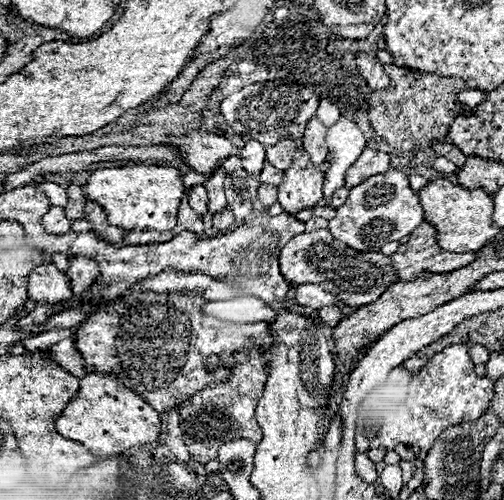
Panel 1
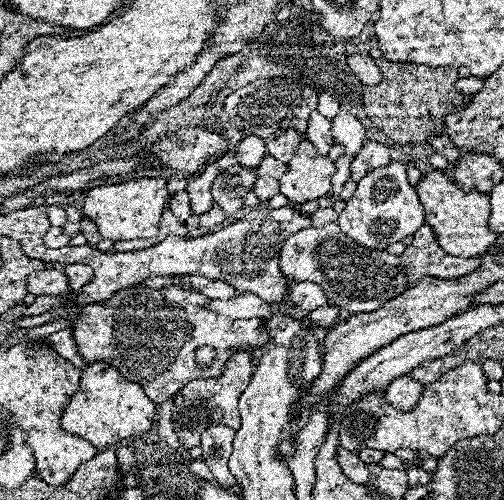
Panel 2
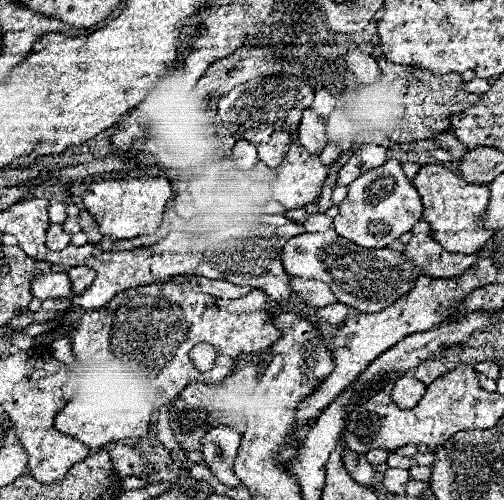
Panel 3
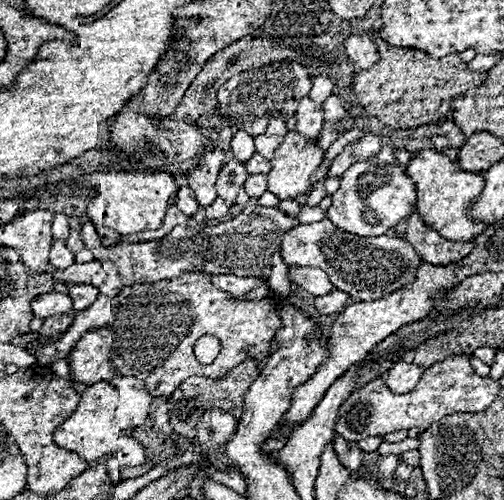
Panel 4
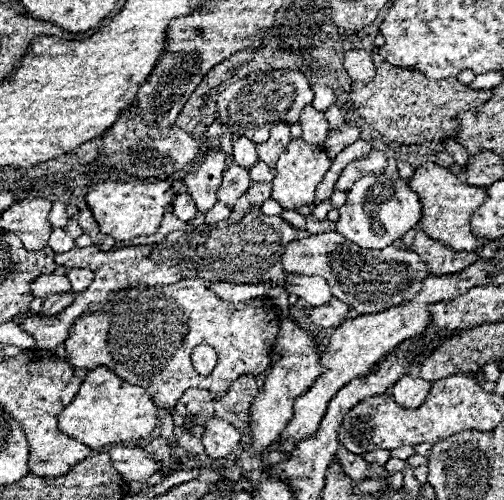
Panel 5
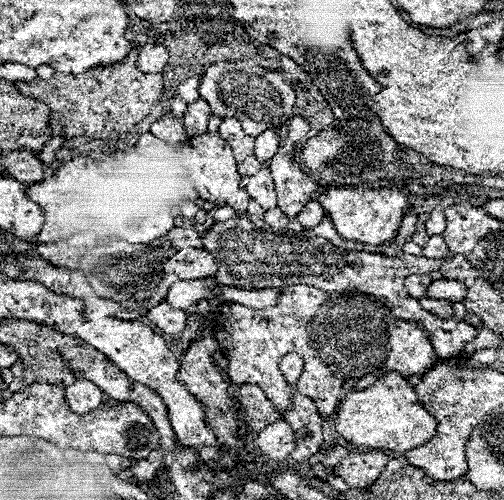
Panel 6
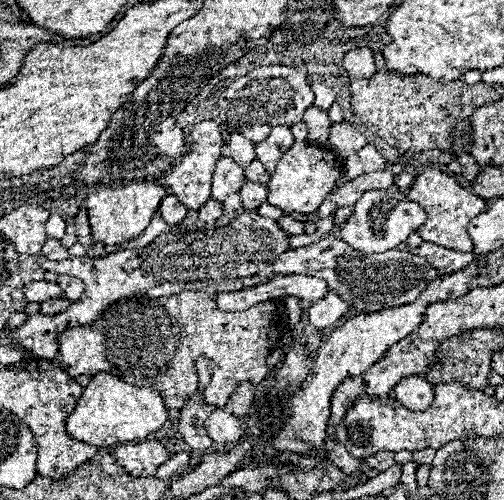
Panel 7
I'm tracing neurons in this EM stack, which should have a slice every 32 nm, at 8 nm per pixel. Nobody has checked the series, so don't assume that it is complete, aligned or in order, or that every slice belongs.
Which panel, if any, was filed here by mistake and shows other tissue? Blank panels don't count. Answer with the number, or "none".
none

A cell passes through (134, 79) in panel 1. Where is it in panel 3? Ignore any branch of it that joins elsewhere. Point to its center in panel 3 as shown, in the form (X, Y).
(69, 89)

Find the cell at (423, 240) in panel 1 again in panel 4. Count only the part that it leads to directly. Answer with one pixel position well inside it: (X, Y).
(436, 250)

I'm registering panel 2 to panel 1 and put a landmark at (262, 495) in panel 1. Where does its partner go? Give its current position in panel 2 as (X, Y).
(239, 481)

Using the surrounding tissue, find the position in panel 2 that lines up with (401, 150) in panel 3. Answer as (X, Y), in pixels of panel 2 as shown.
(403, 154)

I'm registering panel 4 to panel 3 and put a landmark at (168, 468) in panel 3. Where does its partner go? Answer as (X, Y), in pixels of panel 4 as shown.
(161, 454)

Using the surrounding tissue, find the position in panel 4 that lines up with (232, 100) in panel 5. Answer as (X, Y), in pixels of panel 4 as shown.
(232, 91)

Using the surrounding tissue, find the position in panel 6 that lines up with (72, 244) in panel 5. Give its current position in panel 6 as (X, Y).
(423, 250)

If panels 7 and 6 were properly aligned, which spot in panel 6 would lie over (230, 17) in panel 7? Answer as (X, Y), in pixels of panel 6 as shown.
(288, 10)

